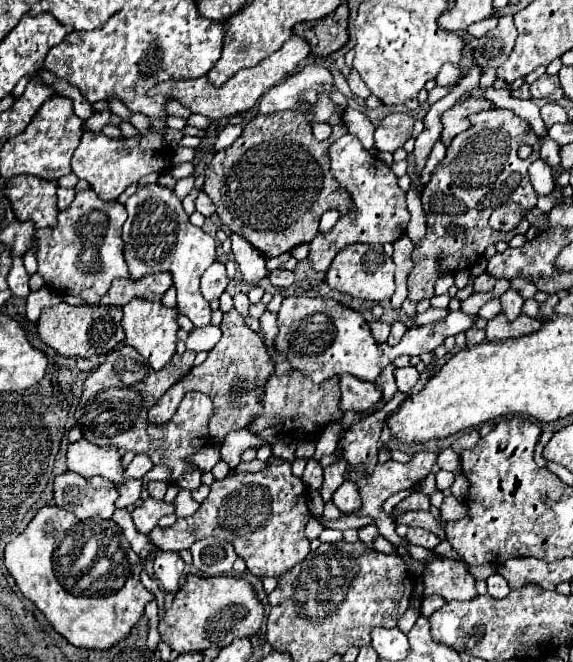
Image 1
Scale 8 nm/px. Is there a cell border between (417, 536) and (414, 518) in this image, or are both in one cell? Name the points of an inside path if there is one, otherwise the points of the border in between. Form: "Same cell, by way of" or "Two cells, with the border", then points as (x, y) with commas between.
Two cells, with the border (408, 528), (418, 527), (426, 529), (428, 532), (433, 532), (436, 536), (438, 536), (438, 538), (441, 541)

